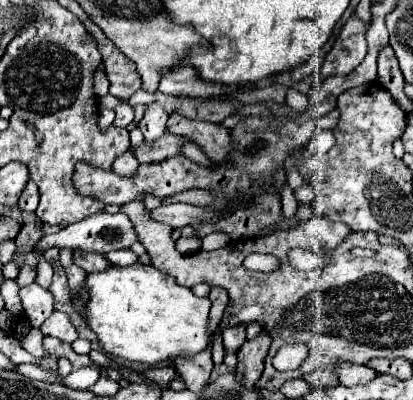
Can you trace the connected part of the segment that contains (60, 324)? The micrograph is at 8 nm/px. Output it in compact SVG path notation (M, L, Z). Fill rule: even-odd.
M57 310L43 322L41 332L43 332L45 336L59 338L59 340L63 340L63 342L67 342L67 344L71 344L71 342L77 338L77 332L75 332L73 324L69 322L67 314L57 312Z

